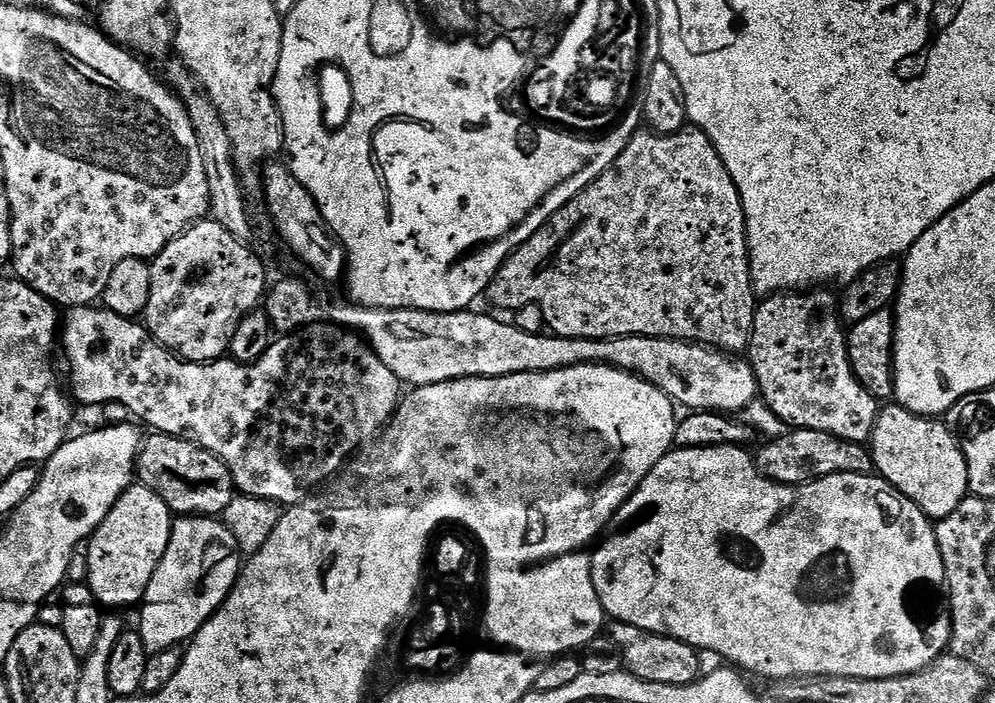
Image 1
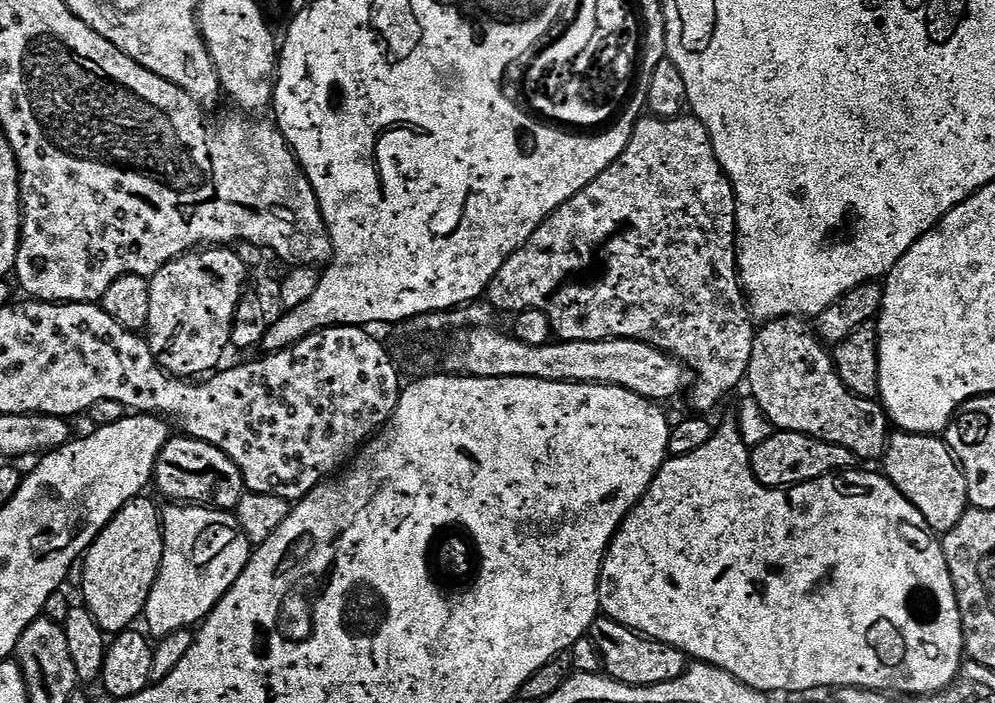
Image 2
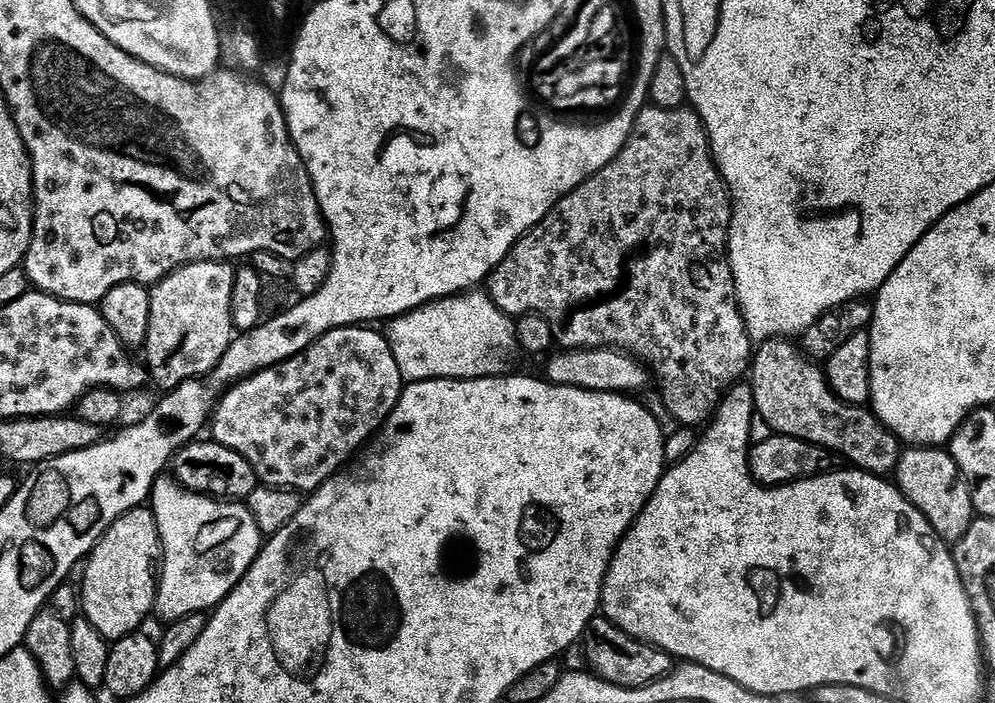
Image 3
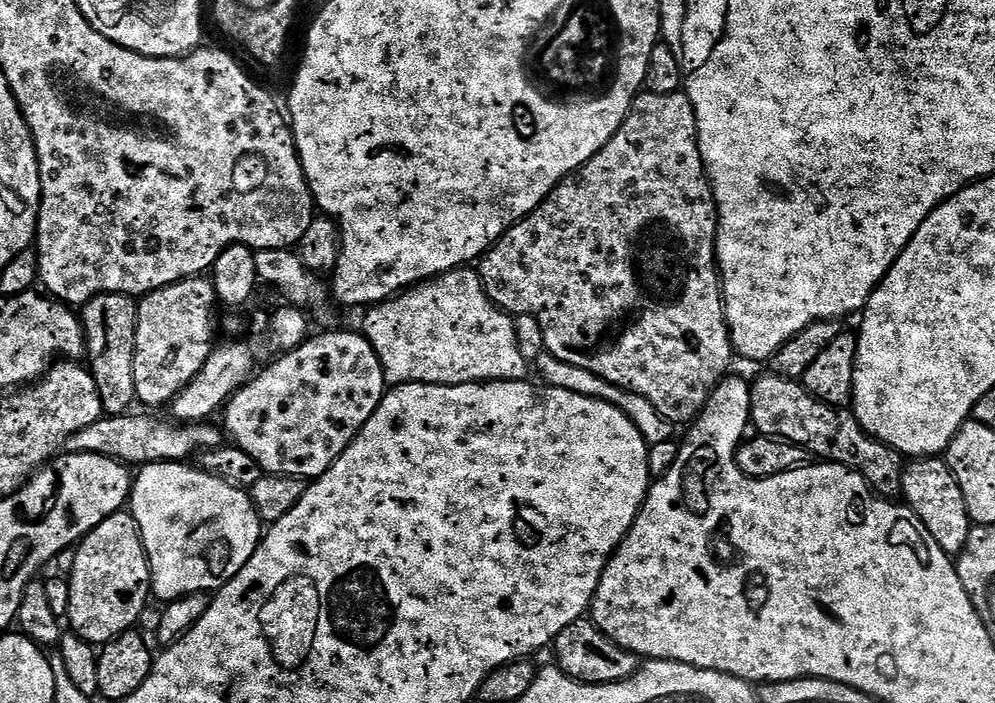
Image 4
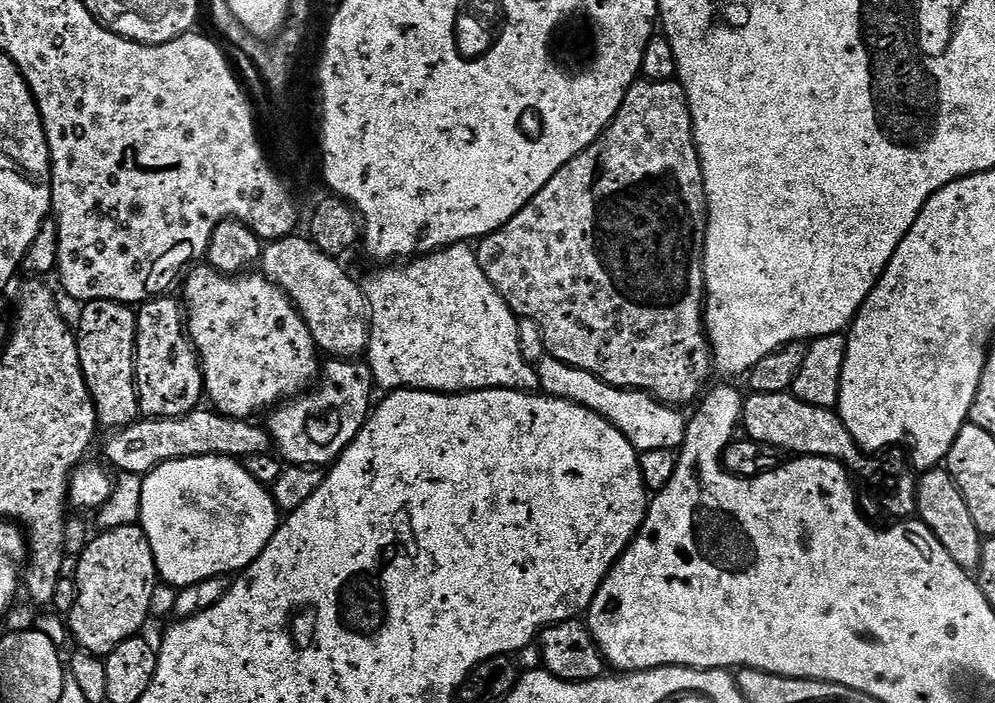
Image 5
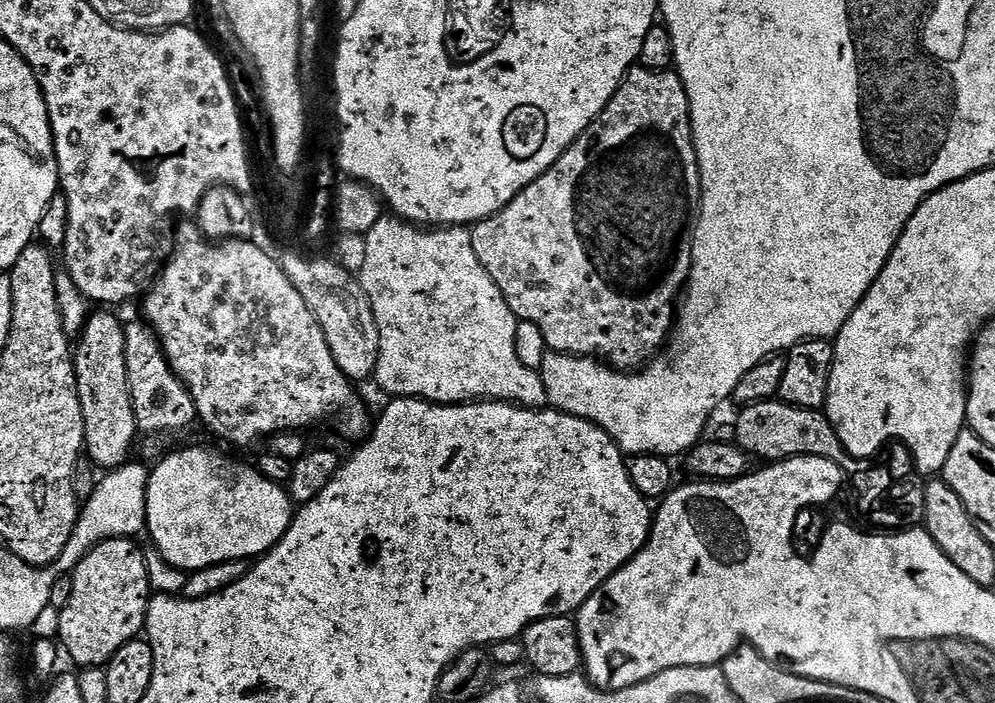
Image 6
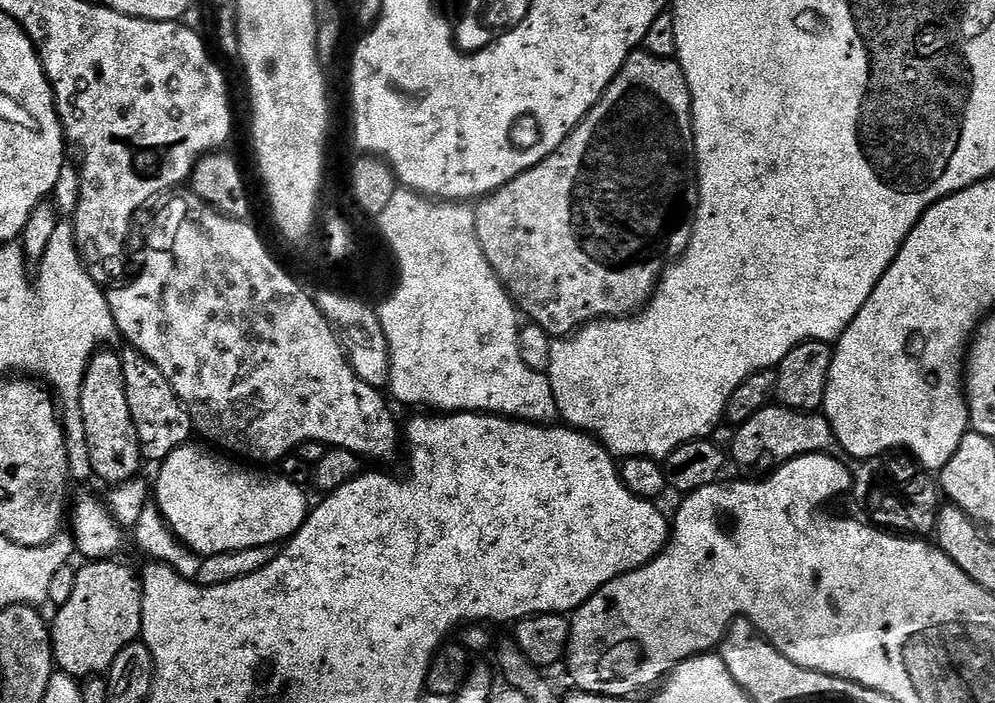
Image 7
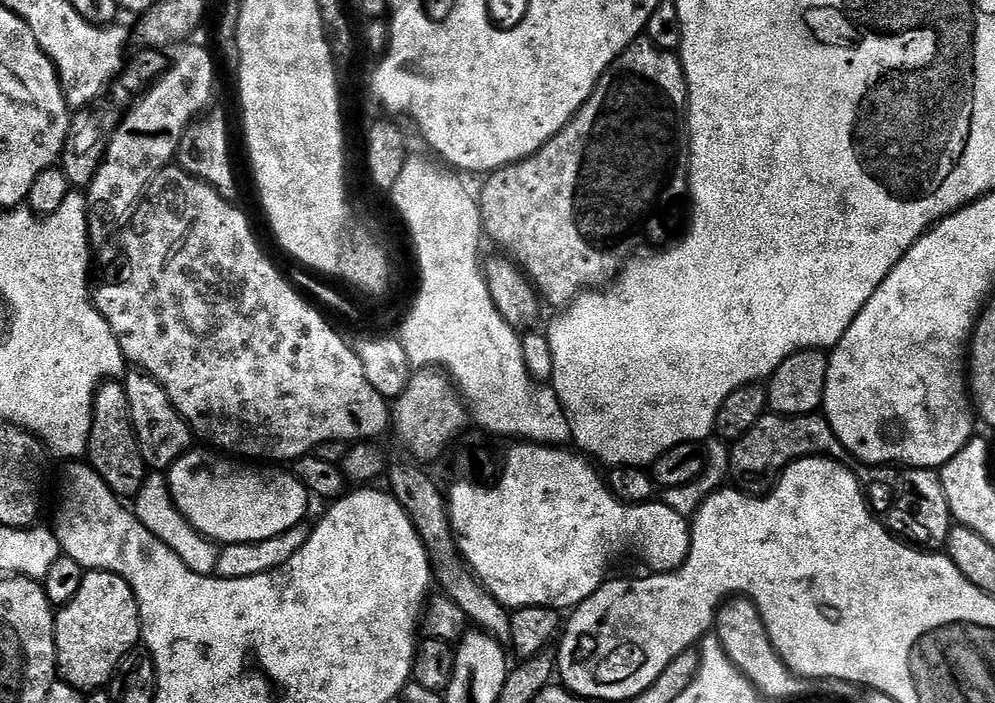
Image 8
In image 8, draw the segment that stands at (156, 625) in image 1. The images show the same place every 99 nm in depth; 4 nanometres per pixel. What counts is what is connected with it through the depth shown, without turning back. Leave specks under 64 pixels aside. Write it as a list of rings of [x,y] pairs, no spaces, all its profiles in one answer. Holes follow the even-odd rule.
[[[196,446],[182,453],[167,469],[166,479],[176,509],[206,539],[220,546],[262,542],[305,523],[310,493],[291,471],[241,462],[204,448]]]

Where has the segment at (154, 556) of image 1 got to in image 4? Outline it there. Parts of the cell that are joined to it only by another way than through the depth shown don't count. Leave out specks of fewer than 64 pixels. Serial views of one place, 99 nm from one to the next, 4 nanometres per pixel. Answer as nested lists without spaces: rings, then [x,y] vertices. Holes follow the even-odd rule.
[[[121,510],[106,518],[90,535],[84,537],[75,553],[76,565],[70,575],[70,610],[66,617],[72,623],[71,631],[93,646],[109,644],[117,640],[123,632],[133,631],[139,625],[140,615],[149,607],[152,596],[152,567],[148,564],[148,555],[140,537],[140,527],[131,511]]]

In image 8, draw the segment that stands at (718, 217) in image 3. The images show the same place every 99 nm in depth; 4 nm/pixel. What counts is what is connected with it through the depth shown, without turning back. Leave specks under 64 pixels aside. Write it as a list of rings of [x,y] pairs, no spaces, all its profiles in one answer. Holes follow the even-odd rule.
[[[641,38],[635,40],[617,60],[613,62],[602,74],[602,78],[596,84],[596,89],[590,94],[590,98],[574,114],[572,121],[550,142],[542,146],[533,156],[527,156],[516,164],[508,164],[505,168],[499,168],[491,173],[488,180],[478,188],[478,203],[480,205],[480,217],[484,223],[483,235],[488,236],[501,248],[501,253],[506,254],[517,268],[538,289],[539,299],[545,305],[553,304],[556,310],[563,310],[576,299],[582,292],[600,290],[612,283],[624,270],[630,256],[627,252],[635,250],[639,244],[649,244],[652,250],[661,246],[671,246],[681,239],[686,228],[686,213],[690,208],[688,194],[688,125],[686,113],[688,110],[688,83],[684,77],[684,68],[680,65],[680,57],[676,52],[667,52],[658,46],[654,46]]]

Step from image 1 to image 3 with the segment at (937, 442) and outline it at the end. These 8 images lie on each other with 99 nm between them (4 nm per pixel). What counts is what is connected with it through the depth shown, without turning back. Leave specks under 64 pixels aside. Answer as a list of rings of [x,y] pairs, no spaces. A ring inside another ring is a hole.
[[[912,446],[901,451],[894,473],[894,483],[900,493],[923,514],[926,522],[936,531],[938,539],[955,546],[970,530],[974,519],[972,494],[960,475],[951,451],[940,446]]]

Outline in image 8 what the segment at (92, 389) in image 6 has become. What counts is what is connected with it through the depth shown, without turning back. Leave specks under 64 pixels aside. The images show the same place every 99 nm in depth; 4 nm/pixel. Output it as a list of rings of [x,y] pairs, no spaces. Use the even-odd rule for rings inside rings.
[[[119,379],[104,381],[96,392],[92,403],[92,429],[88,439],[87,463],[110,486],[115,496],[129,498],[145,491],[146,465],[136,441],[136,431],[132,428],[130,402],[126,390]]]

